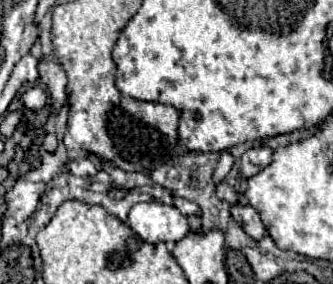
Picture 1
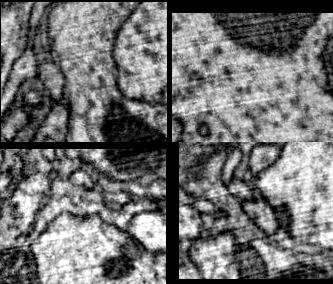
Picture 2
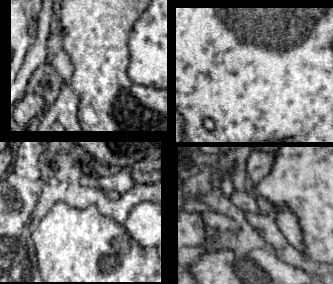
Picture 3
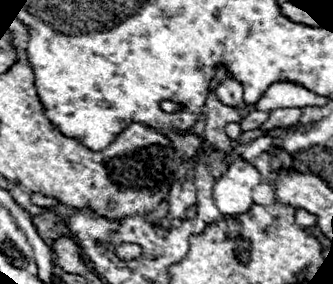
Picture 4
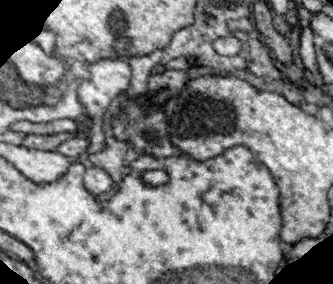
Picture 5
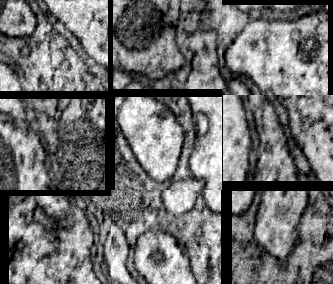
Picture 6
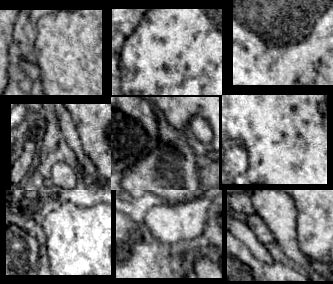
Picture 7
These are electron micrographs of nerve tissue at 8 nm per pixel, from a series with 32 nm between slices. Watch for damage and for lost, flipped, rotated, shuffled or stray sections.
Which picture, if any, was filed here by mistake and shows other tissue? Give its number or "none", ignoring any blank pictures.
6

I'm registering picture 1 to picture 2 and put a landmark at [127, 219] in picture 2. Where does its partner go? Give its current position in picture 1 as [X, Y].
[129, 210]

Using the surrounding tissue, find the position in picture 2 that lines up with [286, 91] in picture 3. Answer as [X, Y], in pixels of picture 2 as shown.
[283, 104]

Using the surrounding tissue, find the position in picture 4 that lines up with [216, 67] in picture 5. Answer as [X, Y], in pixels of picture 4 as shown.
[135, 227]

